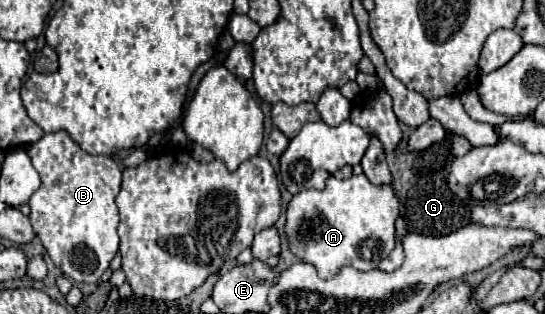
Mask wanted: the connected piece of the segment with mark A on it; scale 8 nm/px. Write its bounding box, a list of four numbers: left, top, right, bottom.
[286,174,400,280]

